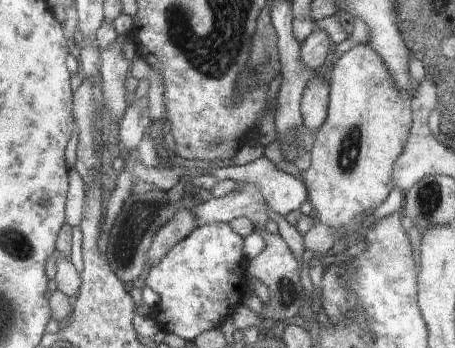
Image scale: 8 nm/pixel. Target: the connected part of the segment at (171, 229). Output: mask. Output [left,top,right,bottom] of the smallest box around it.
[146,209,198,271]

